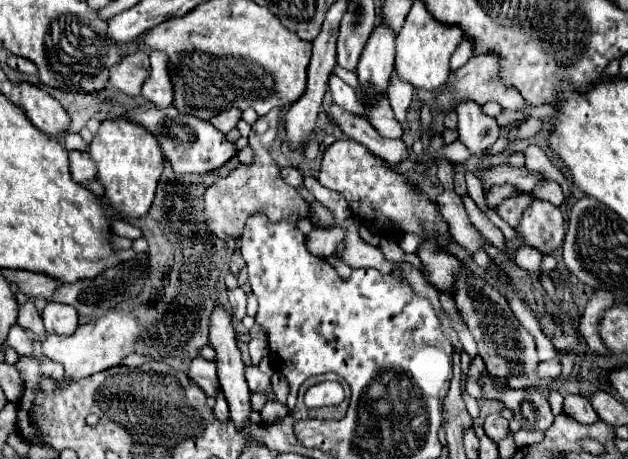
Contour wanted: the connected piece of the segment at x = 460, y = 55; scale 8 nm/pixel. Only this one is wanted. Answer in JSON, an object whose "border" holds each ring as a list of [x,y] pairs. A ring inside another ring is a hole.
{"border":[[[464,39],[464,41],[458,45],[458,49],[454,51],[454,55],[450,57],[450,69],[456,71],[456,69],[462,67],[470,57],[472,57],[472,43],[468,43],[468,39]]]}

